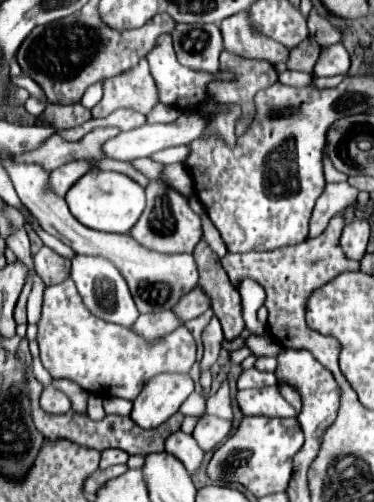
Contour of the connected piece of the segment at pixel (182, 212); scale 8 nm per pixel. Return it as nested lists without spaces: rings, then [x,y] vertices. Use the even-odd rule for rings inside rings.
[[[138,158],[138,160],[132,160],[132,164],[140,172],[150,176],[154,180],[154,184],[150,184],[150,188],[146,188],[148,206],[144,208],[138,224],[130,230],[130,236],[136,242],[140,242],[144,248],[160,252],[160,254],[194,252],[196,244],[202,238],[202,226],[200,226],[200,218],[188,208],[186,198],[182,198],[182,196],[178,196],[178,192],[174,192],[170,188],[162,188],[162,184],[158,184],[158,174],[162,170],[162,164],[152,162],[150,158]]]

